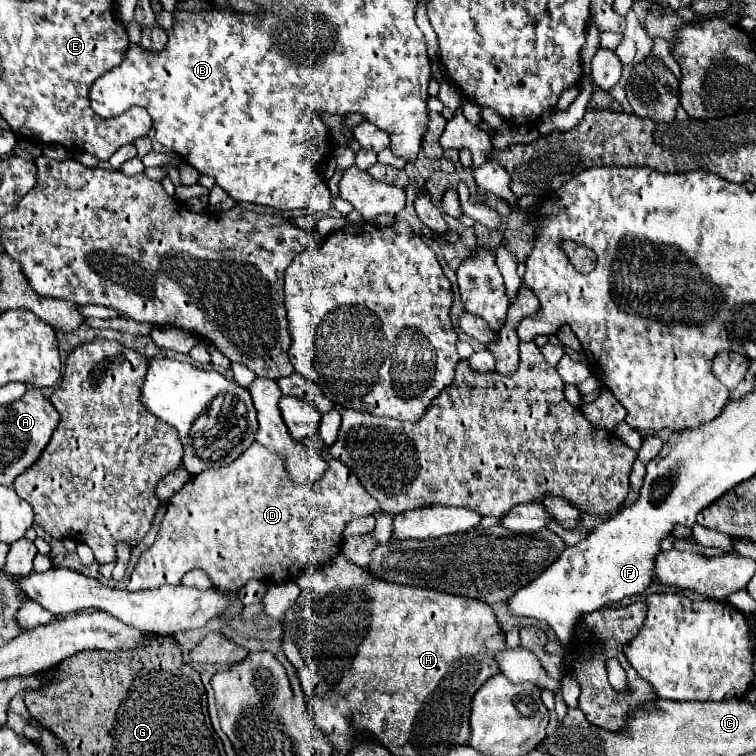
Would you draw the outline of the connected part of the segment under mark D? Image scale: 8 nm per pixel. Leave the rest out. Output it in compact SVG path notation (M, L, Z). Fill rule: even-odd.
M252 443L234 463L208 469L188 479L186 485L168 501L168 511L162 519L158 539L140 557L126 589L142 591L162 585L178 585L184 573L196 567L208 573L214 589L236 593L236 589L242 589L250 579L264 583L280 583L286 579L296 581L296 575L300 575L304 567L326 563L340 551L338 543L342 541L344 525L350 519L374 515L380 511L376 499L368 495L368 491L360 485L356 475L348 471L348 467L344 467L340 461L334 461L330 455L328 461L332 467L328 467L328 475L324 475L324 479L314 485L296 485L288 479L284 463L280 463L276 455L264 451L260 443Z

